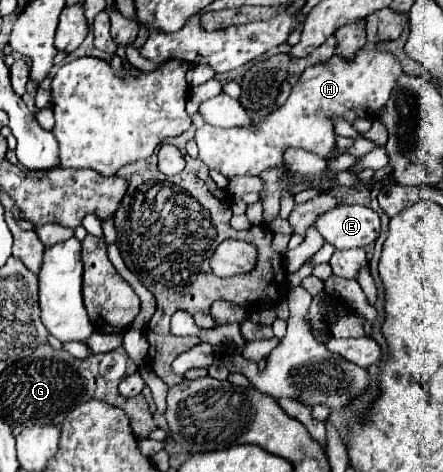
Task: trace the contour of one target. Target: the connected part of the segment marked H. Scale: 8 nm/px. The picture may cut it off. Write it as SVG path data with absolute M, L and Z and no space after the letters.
M365 48L353 62L333 56L327 64L307 68L293 86L285 106L271 112L263 122L257 122L251 128L215 128L209 124L197 128L195 142L199 146L199 158L227 178L259 176L259 172L267 168L281 166L283 150L287 146L303 148L325 158L335 148L331 116L343 116L349 122L355 118L373 118L389 100L399 74L401 66L389 52Z

